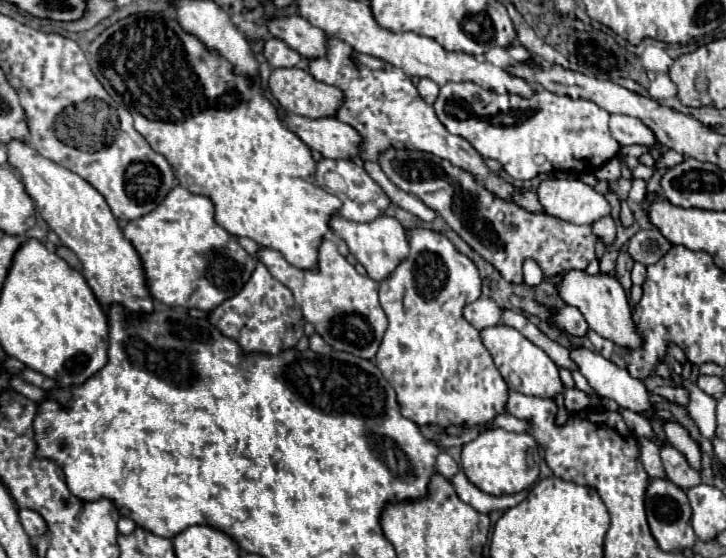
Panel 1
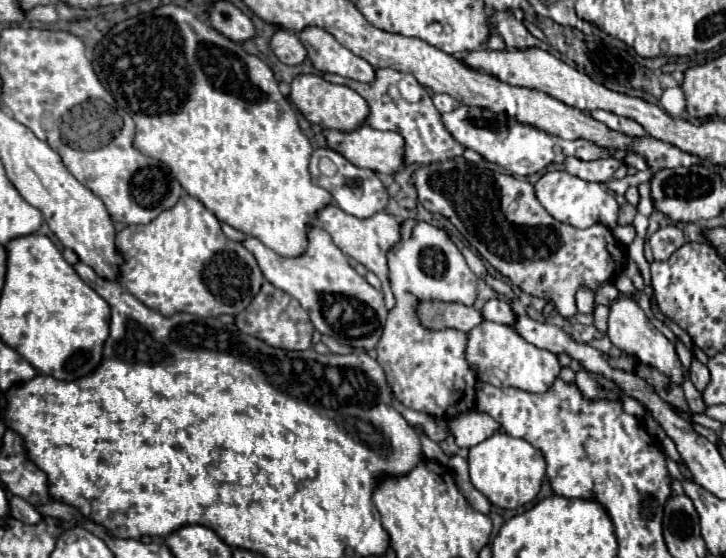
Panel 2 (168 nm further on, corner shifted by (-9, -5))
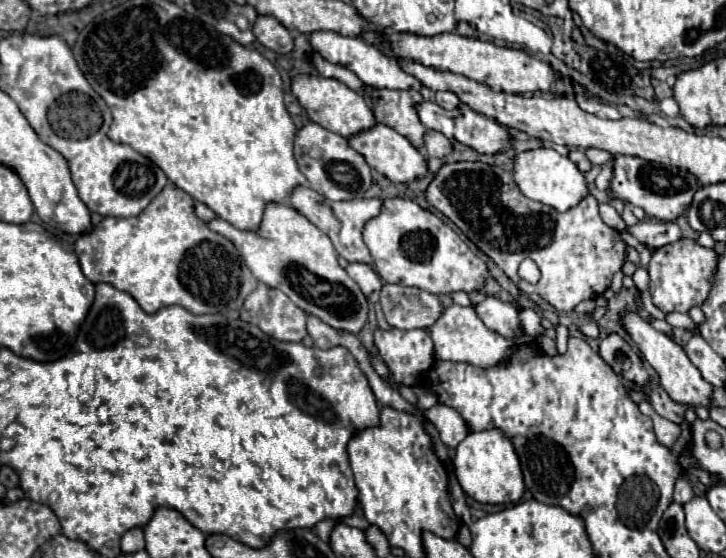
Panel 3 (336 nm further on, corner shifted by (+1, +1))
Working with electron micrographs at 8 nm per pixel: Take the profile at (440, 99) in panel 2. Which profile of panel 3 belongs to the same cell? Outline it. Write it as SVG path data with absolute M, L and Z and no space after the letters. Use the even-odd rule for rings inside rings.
M446 90L446 92L436 92L436 102L438 102L444 110L454 110L454 108L460 106L460 98L458 98L454 92L450 92L450 90Z

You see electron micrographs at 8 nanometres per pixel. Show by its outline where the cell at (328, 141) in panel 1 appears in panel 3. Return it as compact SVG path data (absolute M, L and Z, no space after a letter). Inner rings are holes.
M376 124L374 128L352 136L348 142L352 144L352 148L356 152L360 152L368 160L368 164L374 170L378 170L380 174L384 174L386 178L390 178L396 184L400 184L400 182L404 182L404 184L406 182L414 182L418 178L424 178L426 172L428 172L426 156L416 146L412 146L406 136L398 134L394 128L390 128L386 124Z

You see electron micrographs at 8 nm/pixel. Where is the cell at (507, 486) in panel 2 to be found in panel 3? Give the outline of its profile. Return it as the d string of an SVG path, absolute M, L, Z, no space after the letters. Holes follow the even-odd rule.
M494 430L468 432L468 436L456 446L454 470L462 490L482 504L514 504L524 494L524 480L518 456L512 442Z

